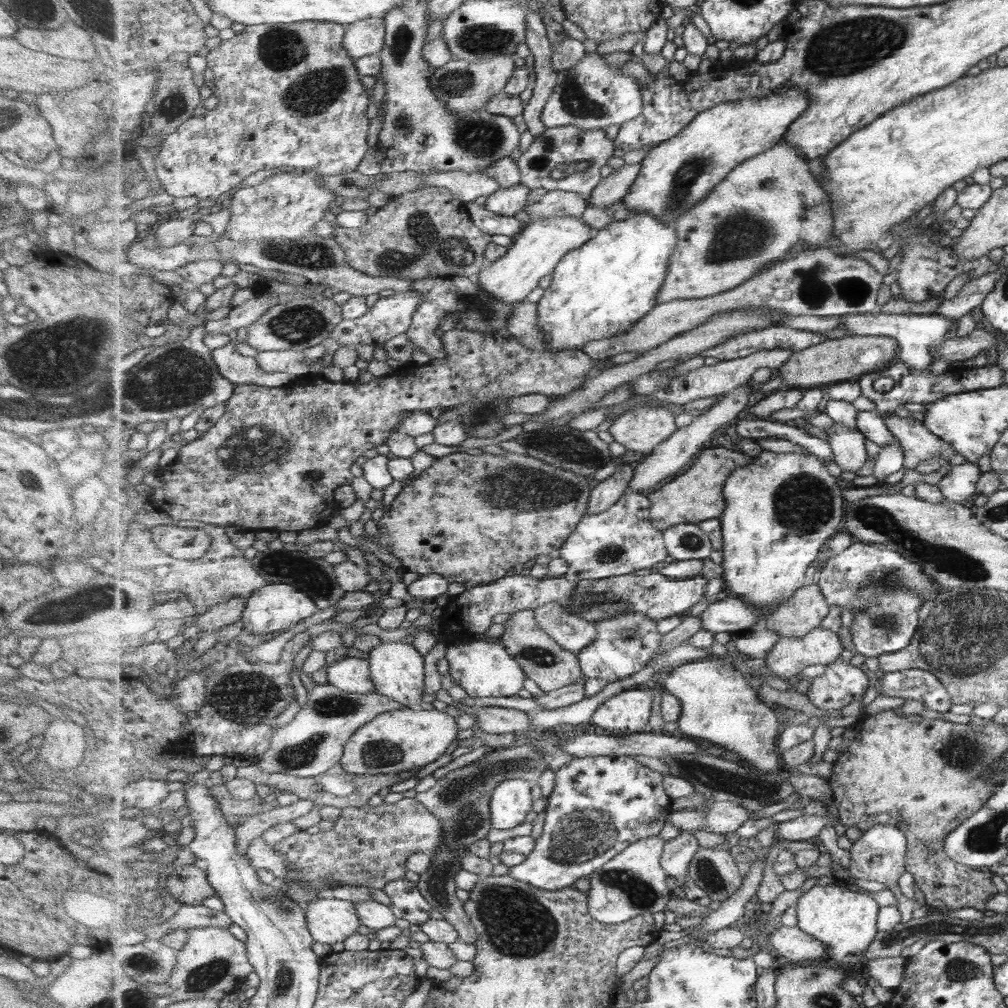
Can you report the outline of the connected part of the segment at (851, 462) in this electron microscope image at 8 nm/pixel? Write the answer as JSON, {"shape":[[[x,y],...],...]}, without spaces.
{"shape":[[[835,421],[824,430],[834,451],[836,464],[845,472],[859,472],[868,457],[866,436],[857,427]]]}

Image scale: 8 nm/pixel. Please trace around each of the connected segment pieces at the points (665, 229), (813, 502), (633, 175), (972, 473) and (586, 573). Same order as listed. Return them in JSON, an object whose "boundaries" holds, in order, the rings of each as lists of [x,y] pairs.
{"boundaries":[[[[639,213],[623,221],[612,222],[595,232],[589,242],[567,253],[554,270],[551,285],[537,302],[538,327],[546,336],[543,350],[581,350],[588,342],[613,338],[630,331],[636,322],[640,322],[658,305],[658,292],[666,282],[670,256],[677,248],[678,231],[672,224],[661,223],[658,216]]],[[[763,450],[754,457],[753,462],[731,471],[723,489],[726,505],[720,518],[724,542],[722,578],[731,594],[737,594],[763,610],[760,625],[793,594],[805,587],[805,572],[815,566],[828,541],[838,533],[846,514],[842,488],[842,481],[827,470],[821,459],[799,452]]],[[[641,163],[624,164],[622,167],[615,168],[613,173],[602,178],[595,187],[589,200],[587,200],[588,205],[615,206],[618,202],[622,202],[625,196],[629,194],[641,169]]],[[[967,460],[966,463],[953,465],[939,485],[947,500],[963,504],[968,498],[978,494],[978,482],[982,474],[976,462]]],[[[630,488],[615,506],[601,514],[588,514],[560,548],[559,556],[569,564],[565,578],[571,582],[597,581],[651,569],[670,556],[664,534],[651,518],[651,501]]]]}

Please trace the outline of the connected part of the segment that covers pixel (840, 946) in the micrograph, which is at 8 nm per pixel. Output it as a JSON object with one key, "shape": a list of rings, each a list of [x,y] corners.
{"shape":[[[833,882],[830,885],[815,885],[802,893],[795,904],[798,910],[798,927],[824,942],[828,950],[826,962],[836,963],[852,968],[862,958],[866,950],[878,936],[879,902],[873,900],[867,893],[857,892],[847,888],[845,883]]]}

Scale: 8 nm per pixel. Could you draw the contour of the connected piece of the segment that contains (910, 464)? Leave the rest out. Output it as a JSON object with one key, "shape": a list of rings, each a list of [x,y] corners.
{"shape":[[[885,413],[884,417],[890,431],[905,448],[907,469],[915,469],[930,458],[942,456],[951,460],[951,456],[955,456],[955,447],[935,436],[921,421],[911,417],[902,418],[893,413]]]}

